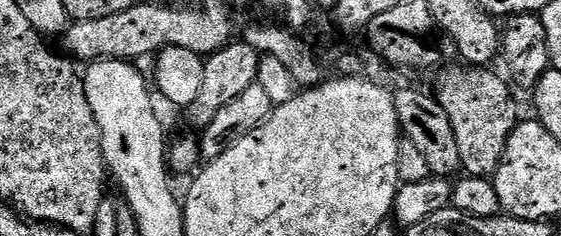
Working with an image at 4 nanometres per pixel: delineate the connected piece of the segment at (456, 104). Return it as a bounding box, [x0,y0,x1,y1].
[436,64,518,178]

